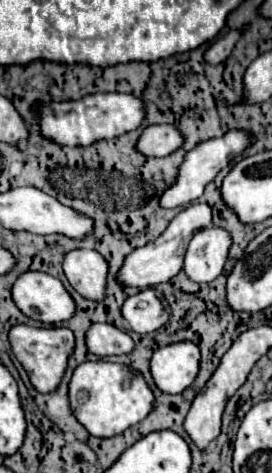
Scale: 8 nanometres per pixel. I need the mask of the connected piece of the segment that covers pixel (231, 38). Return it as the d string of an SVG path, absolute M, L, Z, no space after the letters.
M233 30L224 37L218 37L206 50L205 61L211 65L218 65L225 61L240 36L241 32L239 30Z

